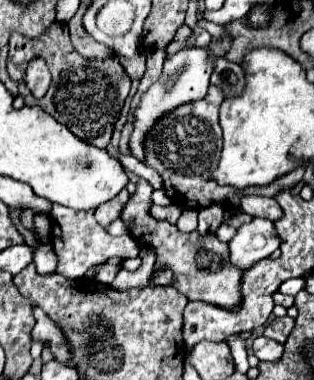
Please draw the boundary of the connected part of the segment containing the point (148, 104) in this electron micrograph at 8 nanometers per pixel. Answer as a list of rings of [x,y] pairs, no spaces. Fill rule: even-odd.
[[[222,35],[218,39],[212,39],[208,43],[208,47],[186,47],[186,49],[180,49],[178,53],[174,53],[170,59],[164,61],[164,69],[162,69],[162,75],[160,79],[142,95],[140,103],[134,107],[134,113],[132,113],[132,135],[130,135],[130,153],[138,159],[138,161],[146,161],[146,151],[144,151],[144,141],[150,133],[150,129],[168,113],[172,113],[176,107],[184,105],[184,103],[192,103],[192,101],[200,101],[206,97],[208,93],[208,85],[210,85],[210,77],[212,77],[212,71],[214,71],[214,59],[218,57],[224,57],[230,49],[230,41],[232,37],[230,35]]]

